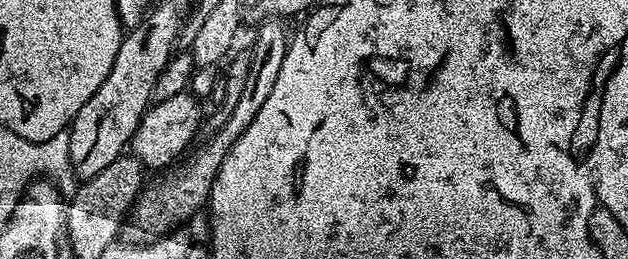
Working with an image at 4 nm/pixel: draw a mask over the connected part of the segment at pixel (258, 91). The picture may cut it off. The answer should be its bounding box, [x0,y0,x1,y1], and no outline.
[128,19,288,238]

